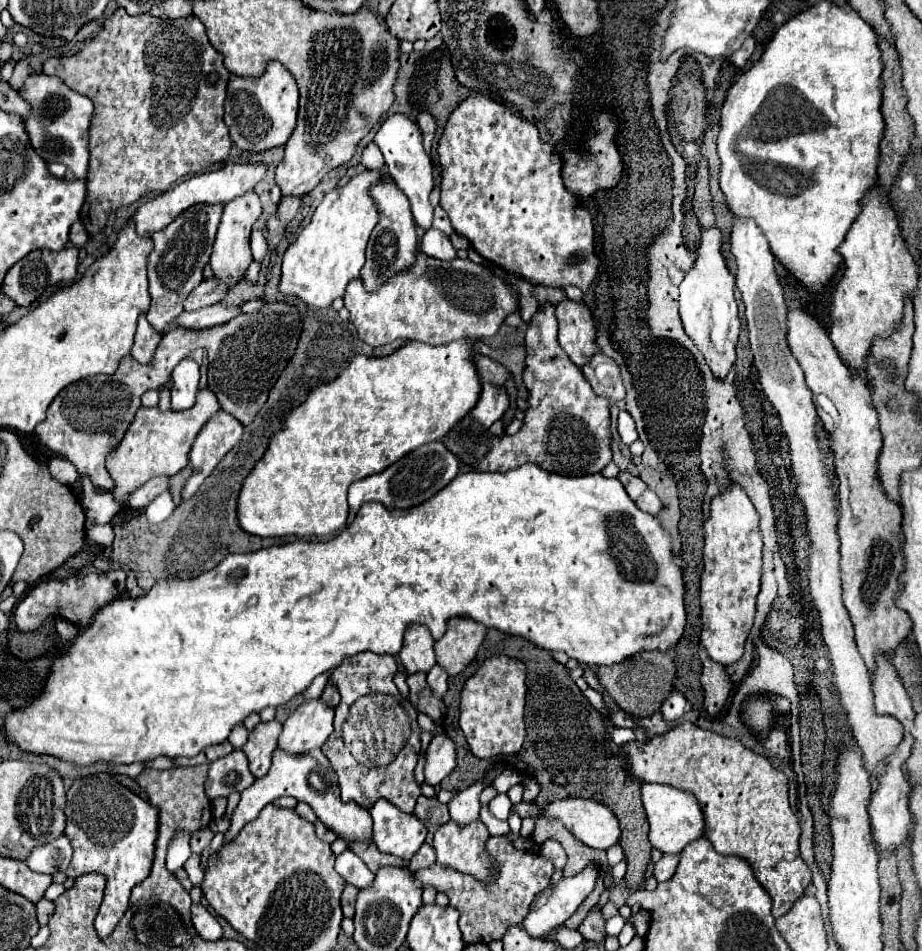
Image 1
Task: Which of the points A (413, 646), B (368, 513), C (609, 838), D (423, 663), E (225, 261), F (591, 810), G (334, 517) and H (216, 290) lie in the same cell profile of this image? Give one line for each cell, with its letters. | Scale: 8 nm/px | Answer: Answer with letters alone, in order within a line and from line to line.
A D
B
C F
E
G
H

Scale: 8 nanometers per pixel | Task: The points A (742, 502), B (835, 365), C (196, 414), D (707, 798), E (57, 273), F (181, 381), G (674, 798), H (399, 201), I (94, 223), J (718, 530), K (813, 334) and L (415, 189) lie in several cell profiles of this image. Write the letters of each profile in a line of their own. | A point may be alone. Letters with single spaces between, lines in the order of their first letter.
A J
B K
C
D
E
F
G
H
I
L

